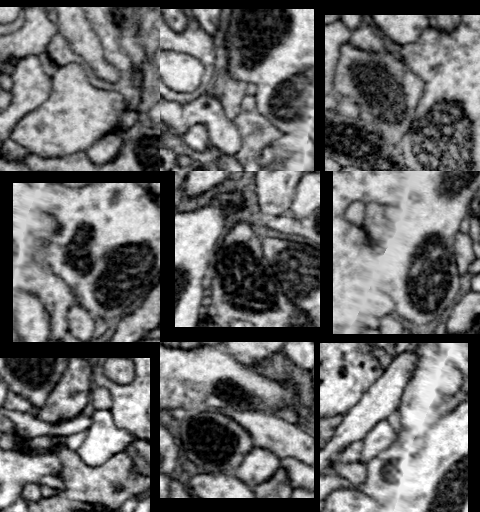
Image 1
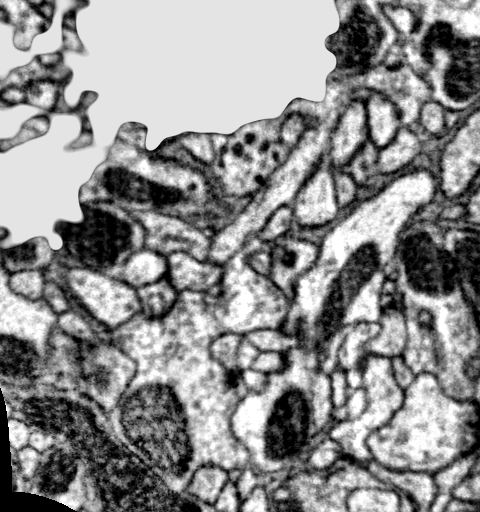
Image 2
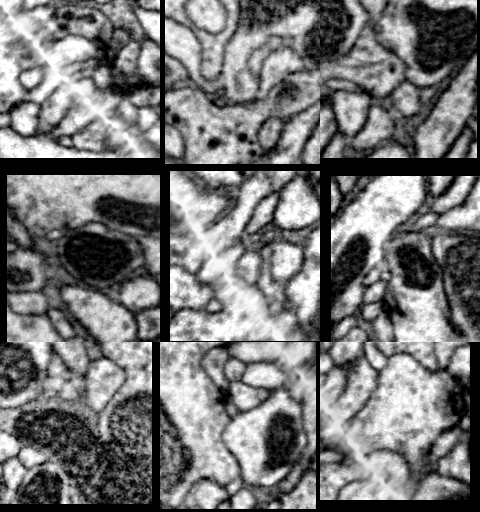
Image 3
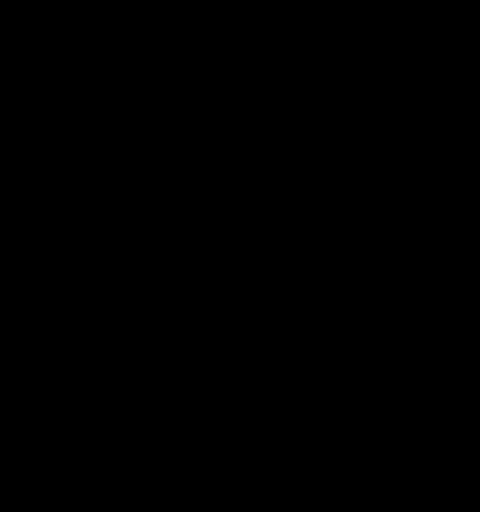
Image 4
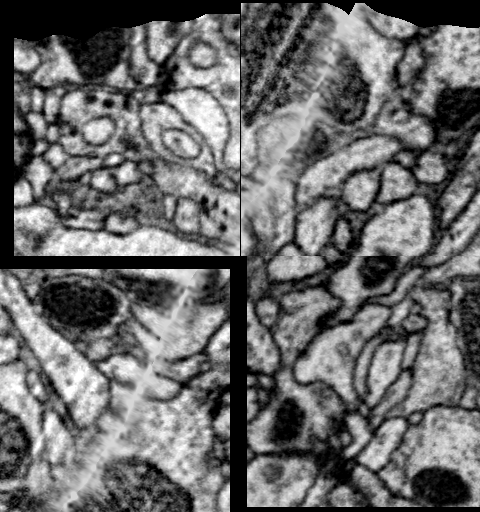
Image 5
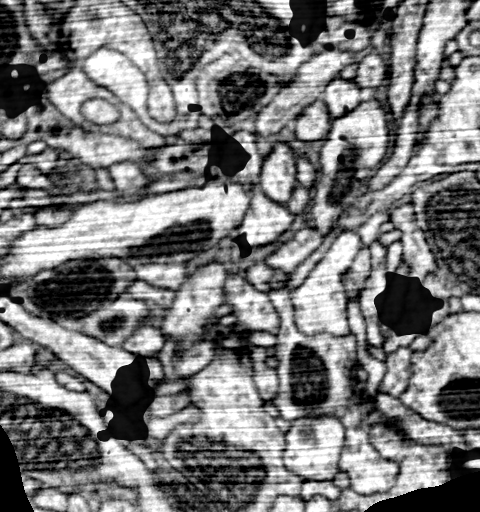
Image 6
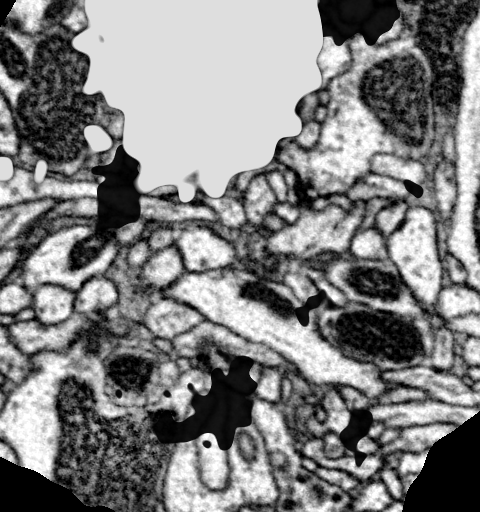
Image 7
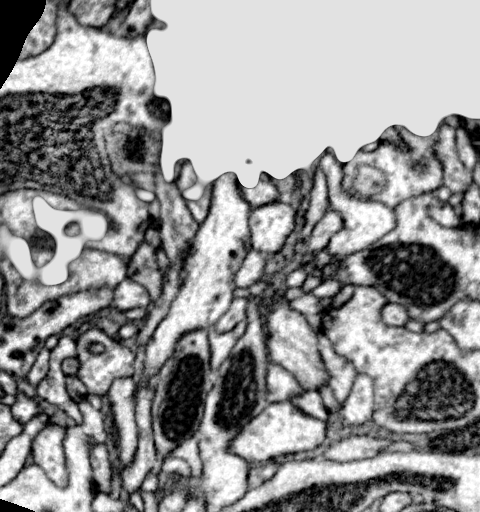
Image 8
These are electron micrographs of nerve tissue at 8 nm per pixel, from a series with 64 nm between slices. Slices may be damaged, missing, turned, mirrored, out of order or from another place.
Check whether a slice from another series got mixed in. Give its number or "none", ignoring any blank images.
none

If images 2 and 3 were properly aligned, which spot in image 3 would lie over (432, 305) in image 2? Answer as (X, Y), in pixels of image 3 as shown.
(423, 307)

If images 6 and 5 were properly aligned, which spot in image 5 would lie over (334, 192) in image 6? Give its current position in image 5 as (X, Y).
(374, 263)

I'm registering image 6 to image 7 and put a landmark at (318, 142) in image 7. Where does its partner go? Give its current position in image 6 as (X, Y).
(256, 391)

